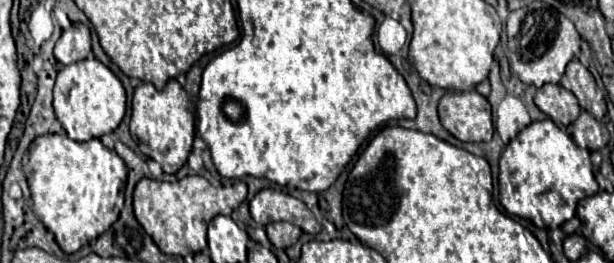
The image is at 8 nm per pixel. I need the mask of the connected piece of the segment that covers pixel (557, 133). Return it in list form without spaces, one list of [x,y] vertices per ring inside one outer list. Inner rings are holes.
[[[548,118],[532,122],[510,140],[500,160],[498,184],[500,204],[508,214],[524,218],[519,221],[524,227],[532,222],[538,226],[540,216],[544,228],[560,228],[576,216],[580,200],[598,192],[590,152],[578,148],[576,142]]]

